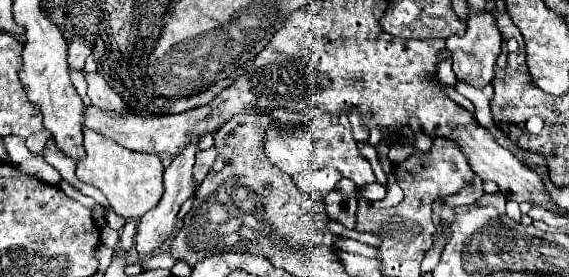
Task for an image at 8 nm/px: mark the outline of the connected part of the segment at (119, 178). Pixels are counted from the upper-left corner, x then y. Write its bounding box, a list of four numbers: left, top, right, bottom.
[76,127,162,219]

